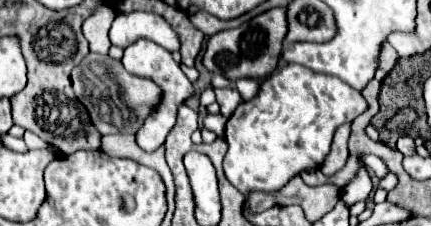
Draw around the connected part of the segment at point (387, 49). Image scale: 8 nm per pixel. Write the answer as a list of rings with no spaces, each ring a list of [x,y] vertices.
[[[385,41],[385,45],[381,47],[381,63],[379,63],[379,69],[383,69],[385,73],[389,73],[393,67],[395,67],[395,63],[397,63],[397,53],[395,53],[395,49]]]

